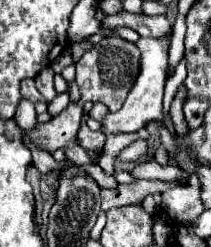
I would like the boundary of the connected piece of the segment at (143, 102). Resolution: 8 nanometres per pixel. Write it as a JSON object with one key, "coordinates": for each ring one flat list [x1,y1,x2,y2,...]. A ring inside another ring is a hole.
{"coordinates":[[171,36,167,38,141,38,137,42,137,48,141,50,141,72,139,72,139,78,135,82,135,86,131,88,125,104,121,106,121,110,113,112,113,114,107,114,103,120,101,120,101,132,103,134,121,134,121,132,137,132,141,130,149,120,161,120,163,114,161,114,161,102,163,102,165,80,167,76,163,74,163,70,167,68,169,64,169,40]]}

